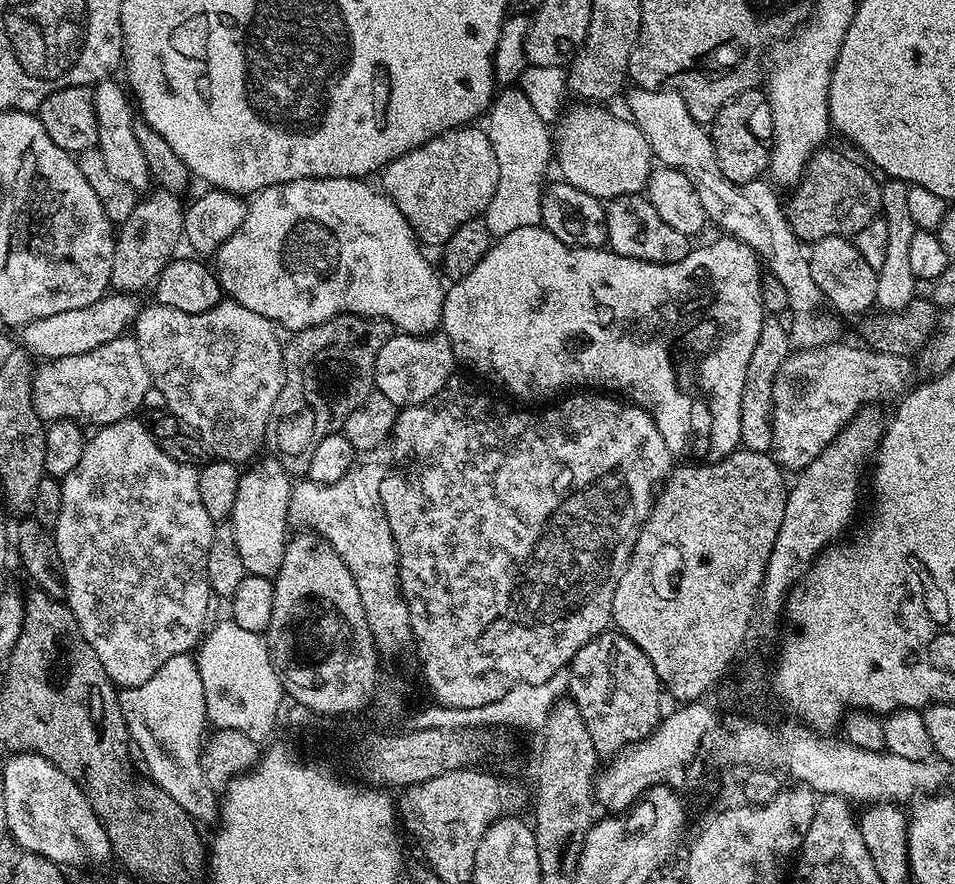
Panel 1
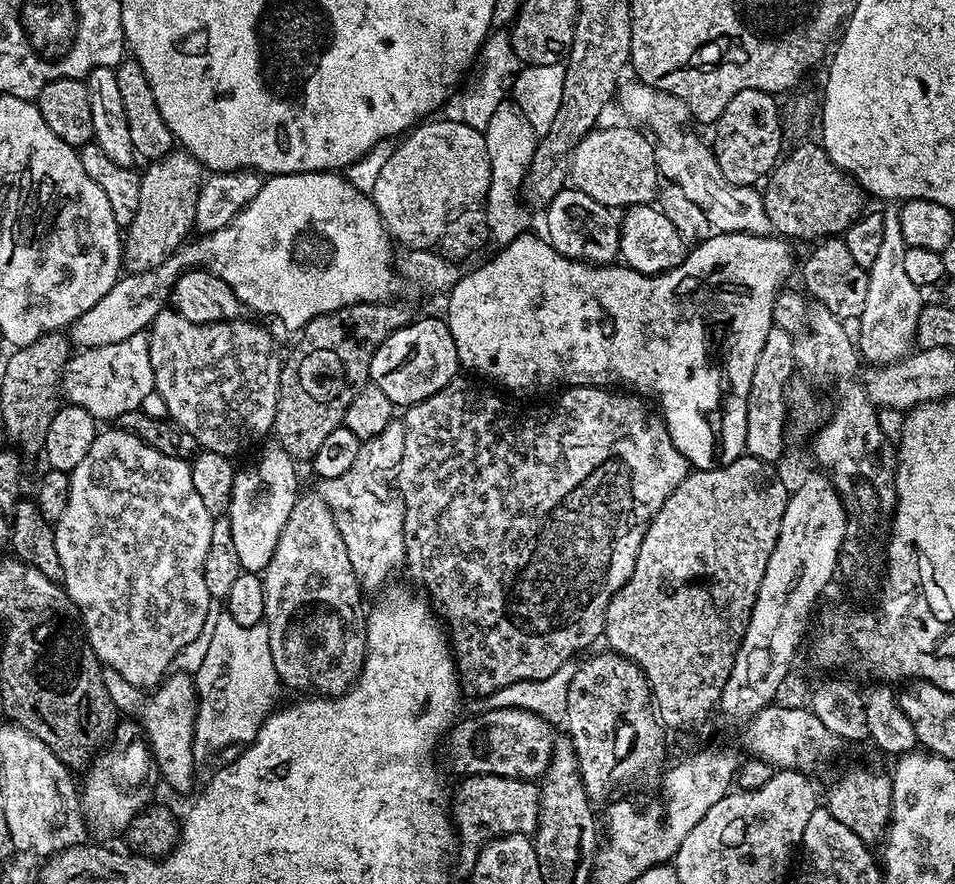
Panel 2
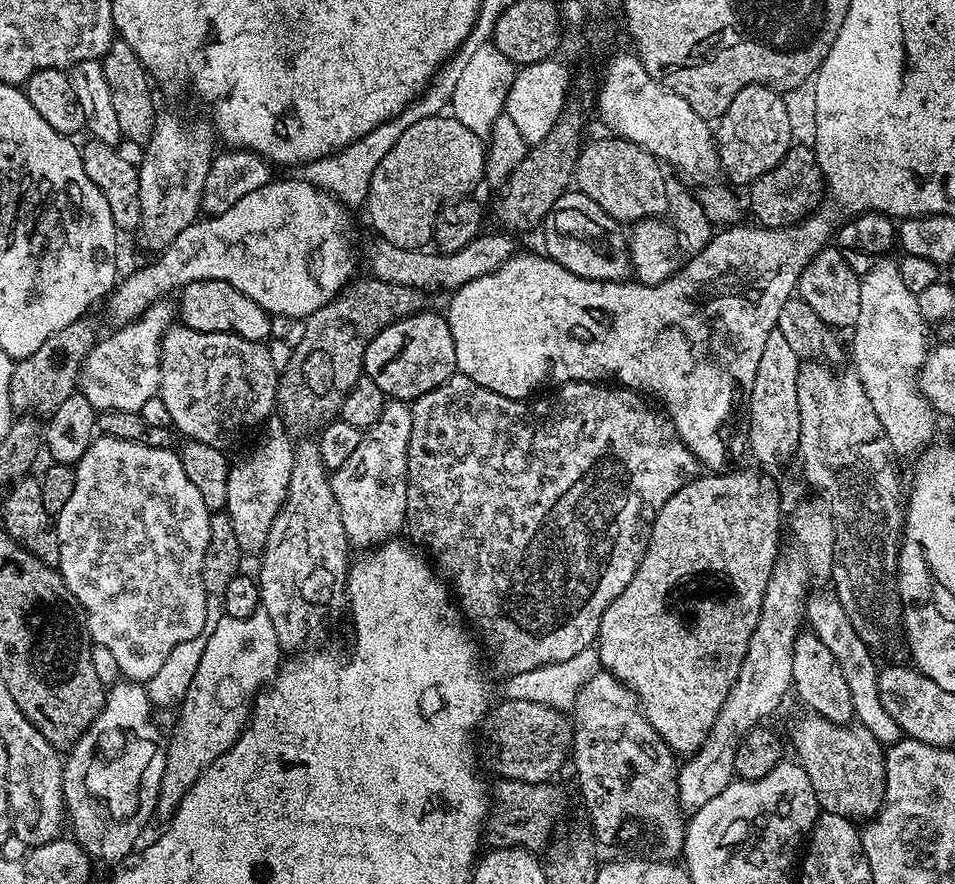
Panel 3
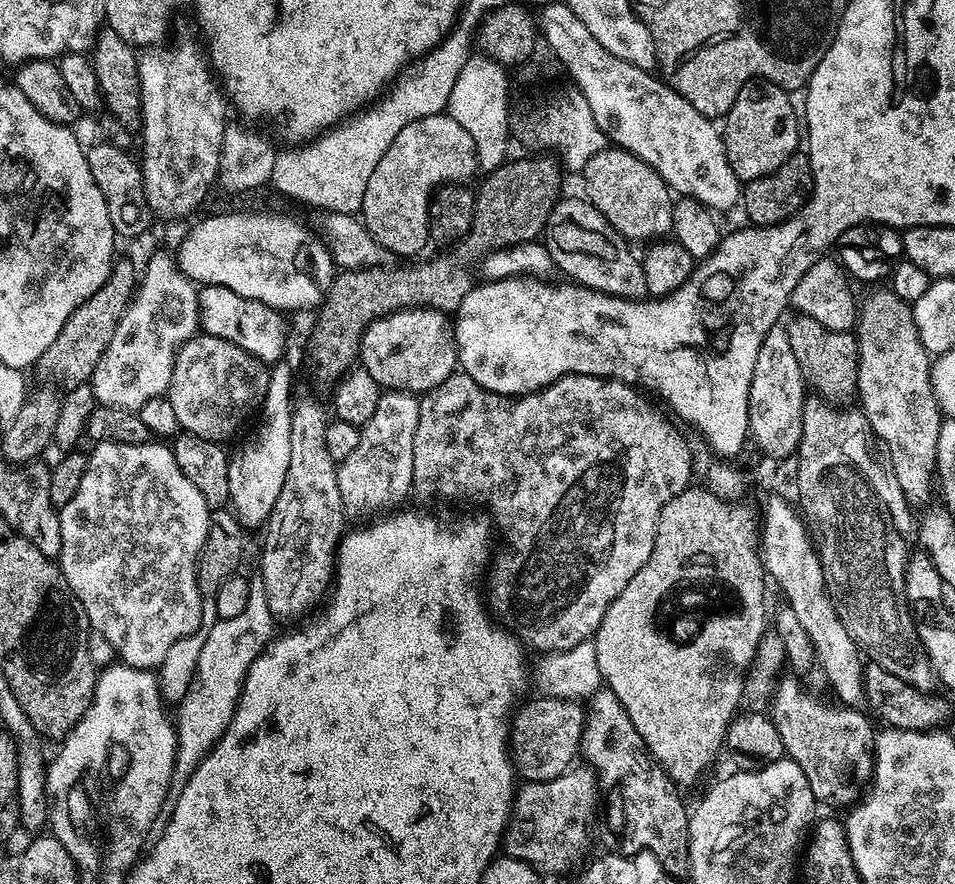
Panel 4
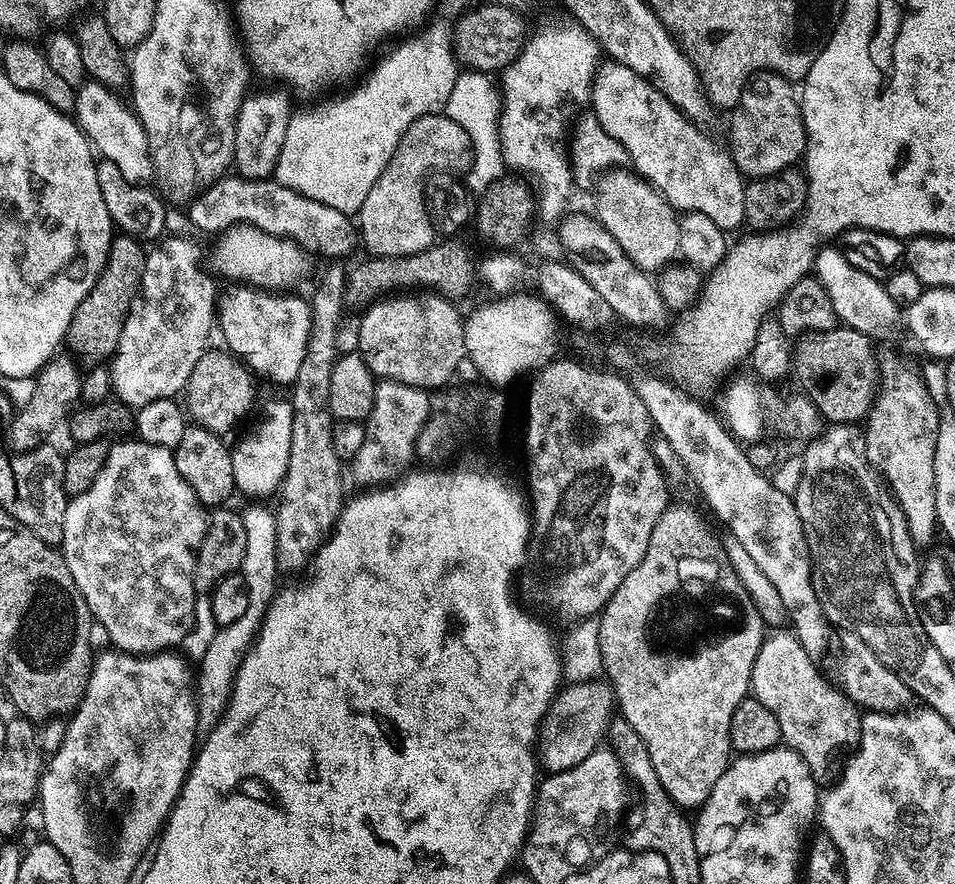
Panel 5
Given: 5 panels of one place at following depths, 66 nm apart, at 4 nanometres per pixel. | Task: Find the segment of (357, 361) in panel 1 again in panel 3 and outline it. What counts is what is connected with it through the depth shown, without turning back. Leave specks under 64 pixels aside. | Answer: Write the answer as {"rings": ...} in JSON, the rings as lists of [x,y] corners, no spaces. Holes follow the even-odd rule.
{"rings":[[[375,278],[367,279],[357,279],[349,283],[343,294],[326,306],[314,310],[314,314],[310,314],[303,321],[304,333],[301,334],[300,341],[295,341],[289,365],[284,372],[279,373],[276,386],[276,408],[281,412],[279,415],[289,429],[305,428],[308,431],[305,433],[312,434],[337,419],[342,410],[342,402],[346,402],[346,394],[350,394],[352,387],[364,376],[366,346],[370,346],[373,338],[386,326],[423,312],[429,307],[430,296],[427,292],[419,292],[410,286],[398,286]]]}

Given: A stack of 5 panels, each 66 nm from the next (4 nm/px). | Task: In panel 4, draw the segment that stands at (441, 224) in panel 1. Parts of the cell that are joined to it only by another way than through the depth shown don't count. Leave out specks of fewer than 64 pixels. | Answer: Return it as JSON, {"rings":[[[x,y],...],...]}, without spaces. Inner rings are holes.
{"rings":[[[447,114],[418,118],[418,122],[410,122],[390,142],[390,150],[382,154],[382,162],[370,174],[370,182],[366,186],[366,198],[362,202],[360,212],[364,224],[370,230],[372,237],[386,250],[390,250],[393,257],[412,258],[415,252],[420,252],[424,247],[429,247],[428,235],[428,206],[433,192],[444,184],[464,184],[475,173],[477,174],[477,158],[474,139],[465,127]]]}

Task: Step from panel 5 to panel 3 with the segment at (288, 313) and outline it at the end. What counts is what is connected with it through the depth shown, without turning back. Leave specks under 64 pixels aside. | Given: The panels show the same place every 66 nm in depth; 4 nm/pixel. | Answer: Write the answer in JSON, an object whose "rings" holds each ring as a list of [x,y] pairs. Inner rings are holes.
{"rings":[[[199,280],[193,284],[186,284],[179,289],[180,304],[178,312],[182,323],[190,330],[203,332],[229,332],[247,340],[267,341],[273,335],[273,317],[254,298],[246,298],[242,290],[234,290],[230,282],[217,280]]]}

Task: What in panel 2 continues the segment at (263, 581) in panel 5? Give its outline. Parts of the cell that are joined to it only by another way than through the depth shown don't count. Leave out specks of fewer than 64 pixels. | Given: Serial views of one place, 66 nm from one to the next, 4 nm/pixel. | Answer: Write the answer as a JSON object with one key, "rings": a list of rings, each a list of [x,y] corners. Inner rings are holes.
{"rings":[[[224,612],[216,622],[209,649],[194,675],[197,694],[193,756],[197,763],[232,745],[252,742],[278,704],[282,685],[274,668],[267,625],[241,626]]]}

